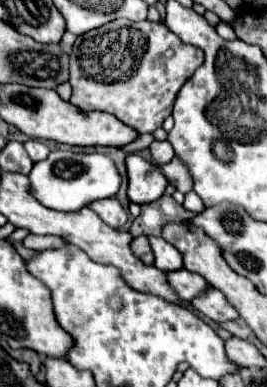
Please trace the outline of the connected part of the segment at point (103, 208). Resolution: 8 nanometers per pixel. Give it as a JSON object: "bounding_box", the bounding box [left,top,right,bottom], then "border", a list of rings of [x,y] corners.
{"bounding_box":[88,198,128,228],"border":[[[104,198],[104,200],[96,200],[92,204],[88,204],[90,210],[94,210],[108,226],[112,228],[122,228],[128,220],[126,210],[120,206],[120,202],[116,198]]]}

